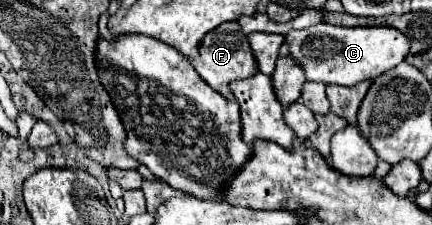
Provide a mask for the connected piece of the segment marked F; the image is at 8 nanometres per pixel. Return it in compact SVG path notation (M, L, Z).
M230 21L230 23L222 23L218 25L218 29L212 29L210 33L206 33L206 37L202 39L202 45L198 49L200 53L196 57L188 57L190 65L196 69L196 73L220 95L224 95L226 99L234 99L234 95L230 93L230 81L236 79L248 79L252 75L258 73L252 49L248 45L246 35L242 33L238 21Z

